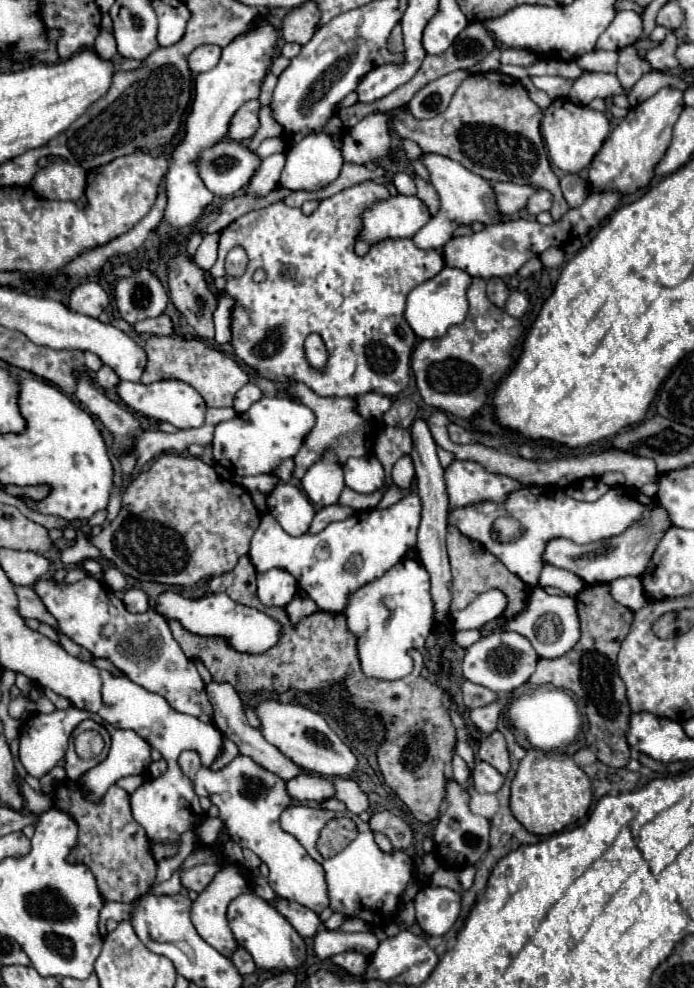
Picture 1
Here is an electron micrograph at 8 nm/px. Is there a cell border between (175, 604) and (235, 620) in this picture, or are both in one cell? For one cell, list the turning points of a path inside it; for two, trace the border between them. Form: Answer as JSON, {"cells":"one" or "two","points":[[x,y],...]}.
{"cells":"one","points":[[192,620]]}

